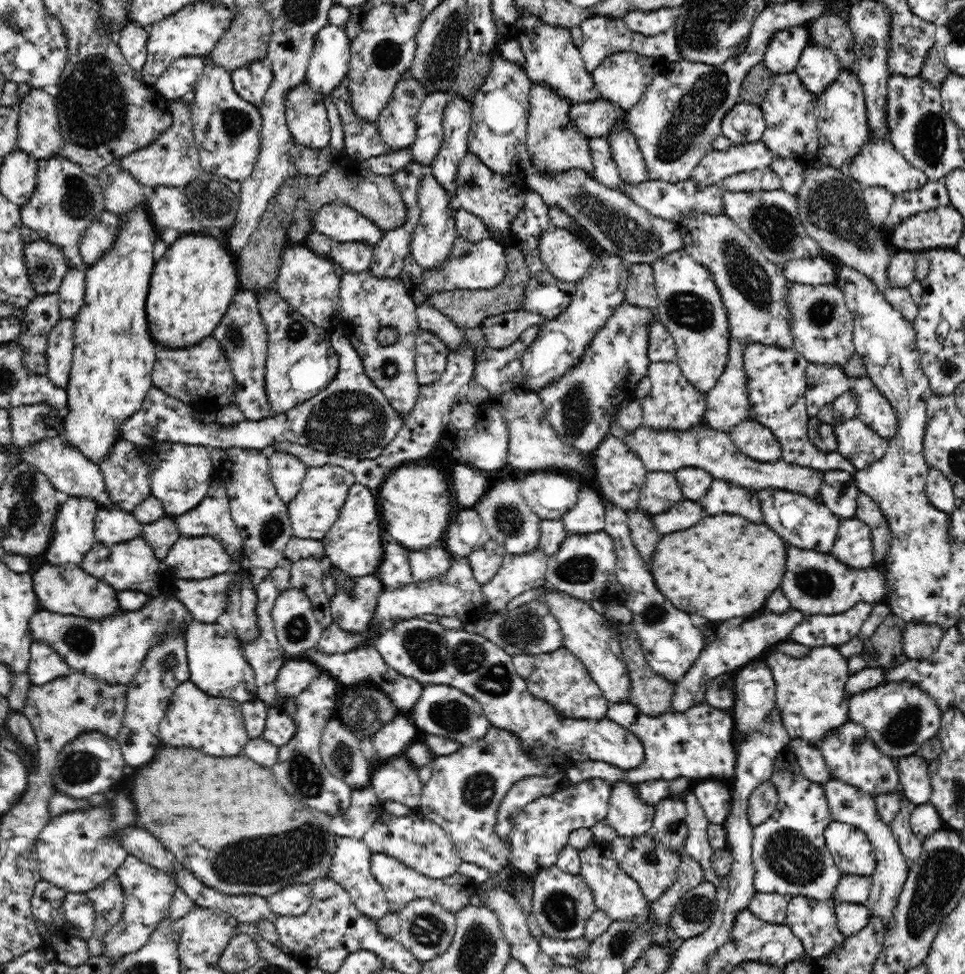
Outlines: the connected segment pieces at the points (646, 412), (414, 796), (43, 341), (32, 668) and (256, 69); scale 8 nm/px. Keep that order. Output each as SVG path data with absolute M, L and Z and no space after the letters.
M675 362L652 363L647 373L651 381L650 392L639 401L643 410L643 425L656 430L690 430L705 424L707 404L705 393L696 390L681 372Z
M404 756L390 758L374 765L370 788L382 802L394 801L418 808L423 789L419 769Z
M57 293L37 295L24 310L24 320L17 342L23 350L21 363L36 375L47 374L47 344L50 330L61 319Z
M32 640L28 676L33 685L42 686L55 678L68 676L73 670L66 664L65 658L51 646Z
M254 61L245 67L232 70L230 76L236 93L244 101L257 107L261 104L274 80L272 67L263 66L262 61Z

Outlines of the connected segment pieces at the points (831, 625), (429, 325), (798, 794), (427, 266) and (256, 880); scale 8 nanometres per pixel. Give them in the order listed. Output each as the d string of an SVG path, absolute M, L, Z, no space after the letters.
M859 602L840 614L806 614L805 619L790 632L787 640L806 648L832 646L837 648L858 635L862 624L868 620L874 603Z
M428 303L426 306L417 306L417 317L420 328L430 331L444 341L449 351L464 343L464 329L436 308L428 306Z
M787 748L778 756L771 777L771 782L779 796L777 806L770 818L766 819L766 822L753 826L754 888L757 892L763 892L764 894L802 895L818 900L828 900L832 899L836 885L843 875L842 871L836 866L824 838L826 826L833 821L832 813L823 786L812 783L808 778L805 778L801 766L798 765L796 760L795 754Z
M426 170L426 174L421 178L417 193L420 214L416 230L410 240L410 256L424 270L436 270L448 260L448 256L452 252L452 244L458 236L455 226L455 212L458 207L452 205L452 195L444 187L438 185L438 181L434 179L434 175L430 171Z
M164 748L156 754L156 758L150 764L138 768L136 780L131 785L132 801L138 812L135 825L148 829L167 850L170 850L170 853L176 856L176 860L188 869L194 877L202 881L204 885L224 894L257 894L261 897L269 897L290 885L308 885L314 879L327 876L330 872L330 864L332 864L339 836L329 828L331 820L329 814L313 810L308 805L302 804L293 796L290 796L290 794L286 794L285 789L278 786L278 782L272 774L270 768L258 766L254 760L250 760L250 757L246 755L232 756L232 758L214 758L214 756L206 756L200 750L192 750L192 748Z

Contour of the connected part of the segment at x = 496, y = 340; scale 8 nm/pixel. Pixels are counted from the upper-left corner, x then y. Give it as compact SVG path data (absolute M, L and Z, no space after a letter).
M520 309L490 316L481 322L480 328L486 339L486 346L501 349L514 344L528 328L539 327L547 320L545 316Z

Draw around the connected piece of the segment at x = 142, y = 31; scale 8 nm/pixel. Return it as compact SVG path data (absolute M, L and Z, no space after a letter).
M128 24L119 34L118 46L128 64L136 71L141 72L146 64L146 42L148 42L148 28Z

